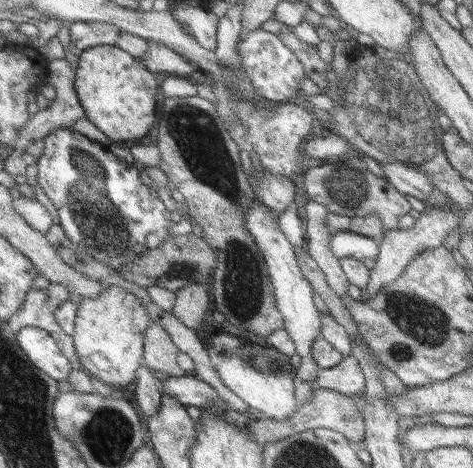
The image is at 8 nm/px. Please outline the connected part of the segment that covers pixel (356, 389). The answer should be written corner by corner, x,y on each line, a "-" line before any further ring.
348,355
343,356
334,367
318,368
312,387
314,389
331,389
342,395
354,396
361,393
364,382
365,379
358,362

